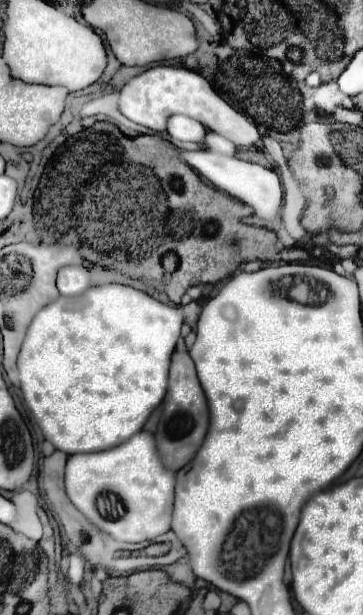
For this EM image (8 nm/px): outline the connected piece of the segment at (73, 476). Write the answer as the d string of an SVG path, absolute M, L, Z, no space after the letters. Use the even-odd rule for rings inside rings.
M139 432L133 434L127 442L103 450L103 452L91 452L91 454L71 454L67 458L65 464L65 494L69 498L69 502L93 524L97 526L101 532L109 534L115 540L121 542L143 542L143 540L151 540L157 538L165 532L169 532L169 524L171 524L171 506L173 506L173 486L175 486L175 472L163 468L161 458L157 454L155 448L155 438L151 438L151 432ZM105 492L113 492L119 496L119 500L125 506L125 514L117 520L105 520L99 516L97 508L95 508L95 500L97 496L105 494Z

